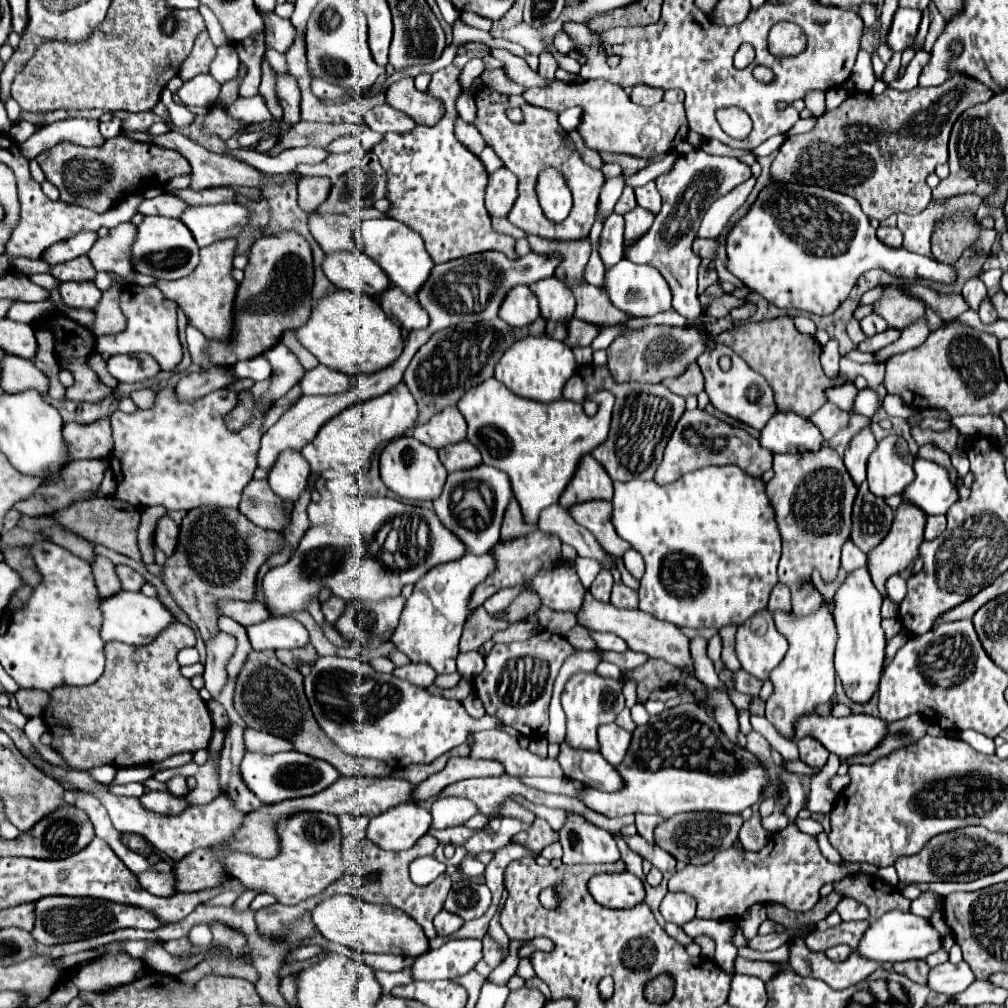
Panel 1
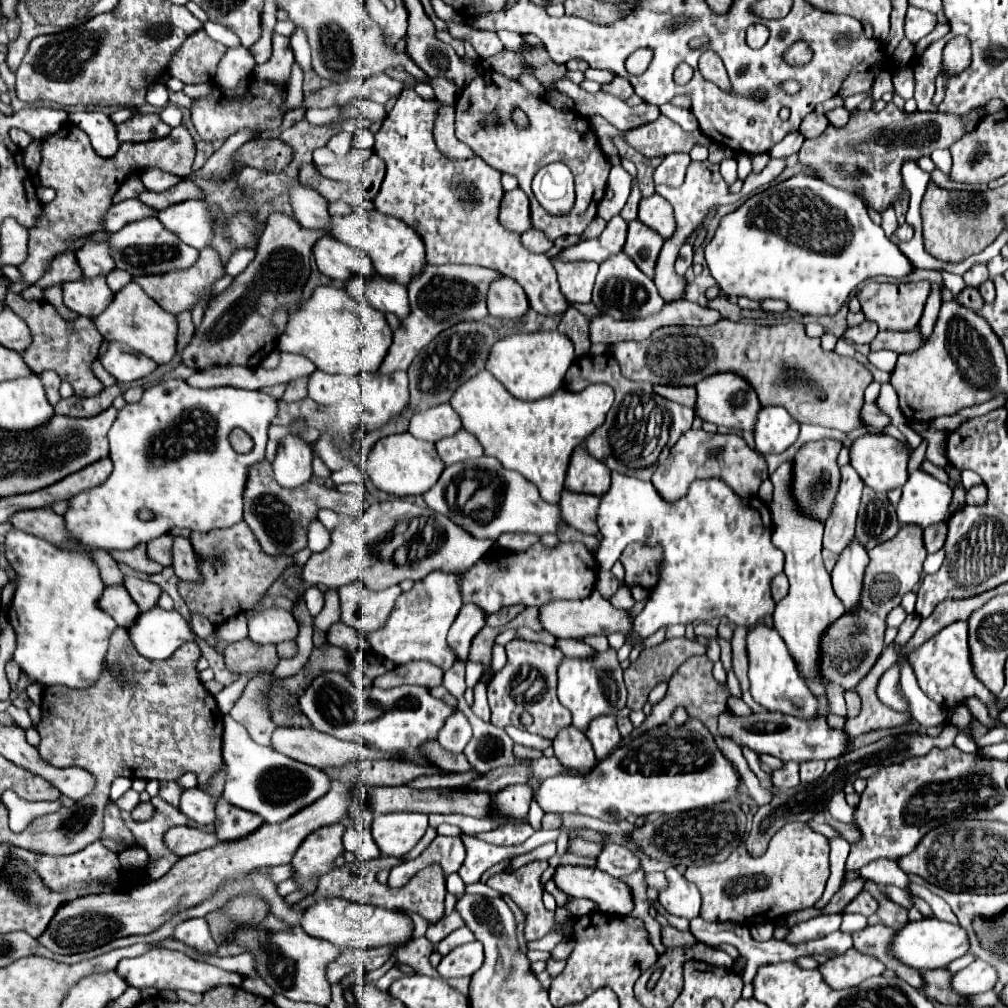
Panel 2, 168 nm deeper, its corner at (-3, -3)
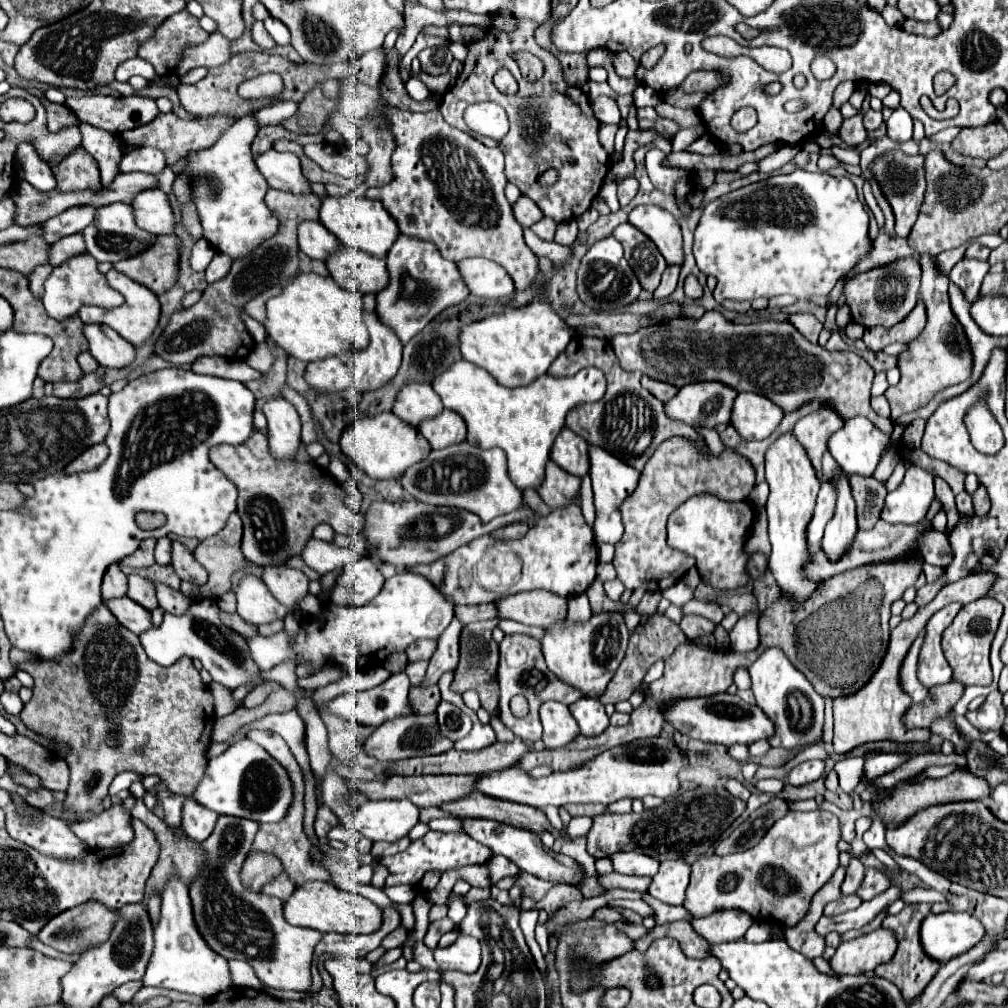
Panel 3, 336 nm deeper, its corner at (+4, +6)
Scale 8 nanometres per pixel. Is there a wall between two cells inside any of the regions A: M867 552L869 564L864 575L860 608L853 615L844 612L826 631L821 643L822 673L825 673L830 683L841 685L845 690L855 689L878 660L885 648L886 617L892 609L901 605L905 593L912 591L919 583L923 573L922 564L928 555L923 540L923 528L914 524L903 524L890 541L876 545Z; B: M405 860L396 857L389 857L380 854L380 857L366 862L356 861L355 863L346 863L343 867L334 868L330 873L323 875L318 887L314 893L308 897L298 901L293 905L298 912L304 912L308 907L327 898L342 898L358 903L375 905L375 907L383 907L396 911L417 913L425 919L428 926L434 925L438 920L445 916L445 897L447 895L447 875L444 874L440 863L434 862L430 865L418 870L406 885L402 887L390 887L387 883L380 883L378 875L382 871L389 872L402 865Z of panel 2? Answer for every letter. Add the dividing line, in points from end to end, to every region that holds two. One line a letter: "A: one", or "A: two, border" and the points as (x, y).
A: one
B: one

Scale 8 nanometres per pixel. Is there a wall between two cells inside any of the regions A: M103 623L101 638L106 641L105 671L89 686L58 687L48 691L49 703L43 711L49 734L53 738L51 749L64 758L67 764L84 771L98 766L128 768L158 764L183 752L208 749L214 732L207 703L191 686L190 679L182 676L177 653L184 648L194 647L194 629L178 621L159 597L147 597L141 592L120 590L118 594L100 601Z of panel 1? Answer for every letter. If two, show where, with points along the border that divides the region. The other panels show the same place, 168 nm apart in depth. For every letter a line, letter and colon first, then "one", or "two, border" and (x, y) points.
A: two, border (178, 621), (171, 623), (146, 645), (130, 645), (115, 640), (106, 642)

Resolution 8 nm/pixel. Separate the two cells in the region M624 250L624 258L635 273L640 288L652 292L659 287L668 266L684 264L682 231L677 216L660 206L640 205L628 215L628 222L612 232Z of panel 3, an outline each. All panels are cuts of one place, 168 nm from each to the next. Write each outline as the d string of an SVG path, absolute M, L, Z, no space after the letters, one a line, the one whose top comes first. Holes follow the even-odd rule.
M640 205L629 213L628 222L655 243L668 266L683 266L682 231L676 215L660 206Z
M629 222L616 226L612 235L622 245L624 258L635 273L640 288L653 293L668 268L655 243Z

